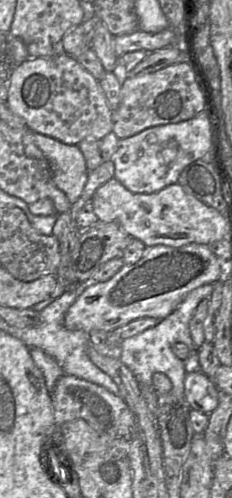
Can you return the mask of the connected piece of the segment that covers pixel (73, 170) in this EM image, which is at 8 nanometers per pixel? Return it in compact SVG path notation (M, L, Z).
M29 130L29 137L50 162L54 184L63 191L71 204L82 195L89 170L78 145L62 143L52 137Z

